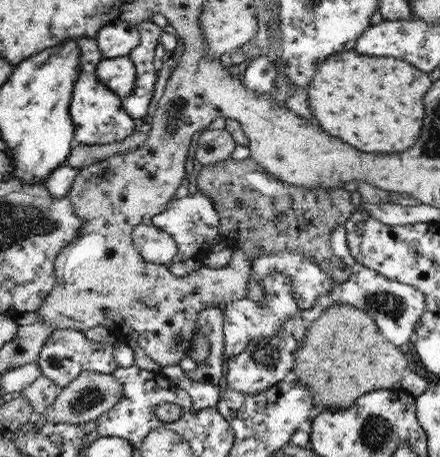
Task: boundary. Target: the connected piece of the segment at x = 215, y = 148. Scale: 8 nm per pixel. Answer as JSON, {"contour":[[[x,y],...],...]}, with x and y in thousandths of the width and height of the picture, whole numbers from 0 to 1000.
{"contour":[[[468,282],[457,291],[441,333],[441,352],[473,365],[525,348],[539,315],[514,284]]]}

